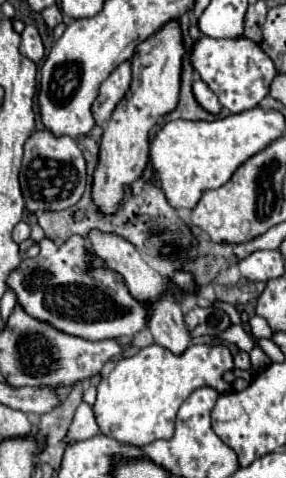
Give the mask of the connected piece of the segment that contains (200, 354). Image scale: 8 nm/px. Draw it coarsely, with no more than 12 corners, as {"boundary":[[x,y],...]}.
{"boundary":[[150,345],[100,381],[100,431],[144,447],[198,387],[230,393],[226,345]]}

